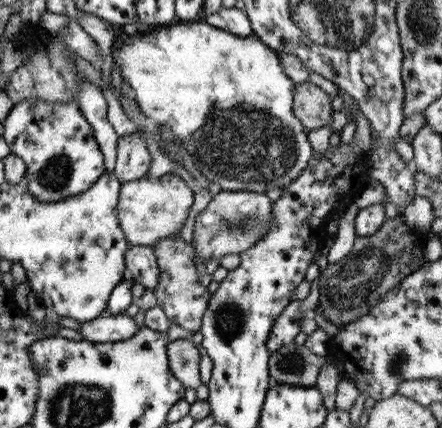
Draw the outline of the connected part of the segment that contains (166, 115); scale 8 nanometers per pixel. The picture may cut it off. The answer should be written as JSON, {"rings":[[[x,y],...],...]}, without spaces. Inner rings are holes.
{"rings":[[[203,20],[197,22],[181,21],[180,24],[175,24],[174,22],[172,26],[161,26],[156,31],[152,30],[141,35],[135,33],[133,36],[127,36],[123,31],[122,41],[121,43],[119,42],[117,35],[115,35],[111,46],[113,63],[119,66],[119,75],[121,75],[122,81],[127,81],[129,87],[133,89],[132,98],[136,101],[141,112],[145,113],[148,118],[155,120],[160,124],[161,128],[169,128],[177,143],[183,142],[187,152],[193,154],[194,165],[197,171],[200,171],[209,182],[218,183],[221,186],[221,190],[263,193],[269,189],[285,188],[293,180],[297,180],[297,176],[308,166],[309,161],[313,158],[314,150],[308,139],[308,131],[303,128],[297,117],[293,115],[292,103],[296,83],[285,73],[278,53],[266,43],[263,43],[255,34],[239,37],[228,31],[217,29]]]}

